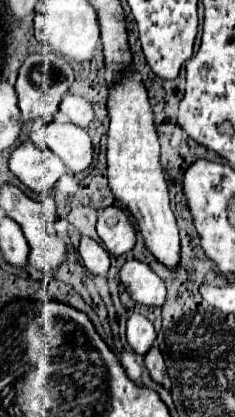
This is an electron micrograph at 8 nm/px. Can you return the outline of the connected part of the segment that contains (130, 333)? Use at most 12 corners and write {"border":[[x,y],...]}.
{"border":[[131,313],[127,343],[145,355],[155,341],[149,319]]}

